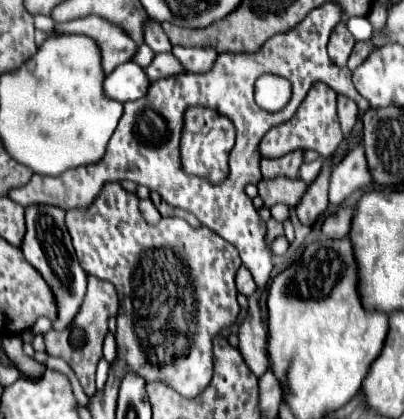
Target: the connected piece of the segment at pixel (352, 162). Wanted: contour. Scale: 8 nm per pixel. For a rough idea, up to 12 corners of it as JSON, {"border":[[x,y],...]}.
{"border":[[364,147],[332,171],[330,203],[372,183]]}

